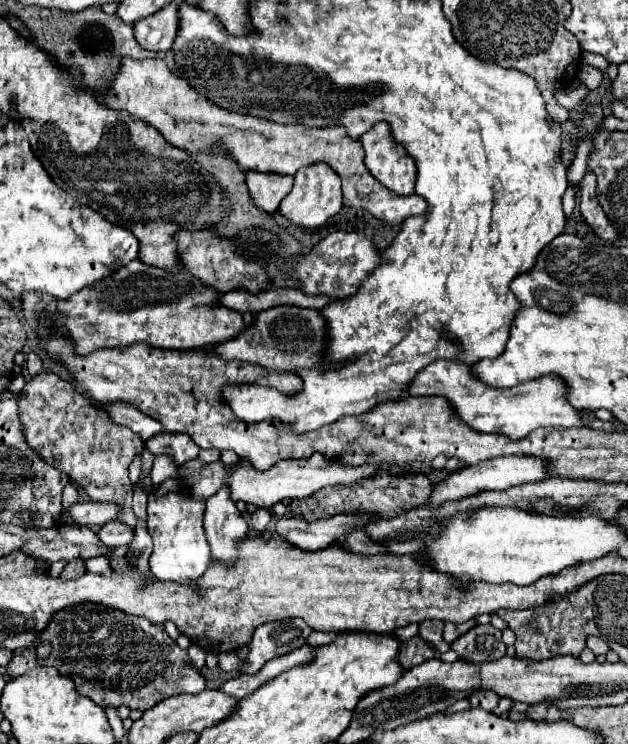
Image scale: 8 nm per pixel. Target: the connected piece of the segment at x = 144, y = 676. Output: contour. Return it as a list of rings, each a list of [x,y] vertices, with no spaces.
[[[101,605],[63,609],[53,615],[53,621],[49,621],[39,641],[49,641],[53,645],[51,655],[47,659],[37,659],[33,647],[25,647],[23,651],[15,649],[7,673],[15,679],[35,667],[55,667],[63,677],[75,681],[77,693],[93,699],[101,707],[127,705],[147,711],[165,697],[201,693],[201,689],[205,689],[203,675],[195,669],[191,673],[187,651],[179,649],[163,627],[143,617],[129,617],[117,609],[101,609]]]

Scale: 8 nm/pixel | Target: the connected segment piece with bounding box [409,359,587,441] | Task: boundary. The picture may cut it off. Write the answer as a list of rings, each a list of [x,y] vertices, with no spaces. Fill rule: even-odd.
[[[433,361],[413,379],[409,387],[411,395],[445,395],[449,403],[455,407],[457,415],[463,423],[479,433],[499,433],[513,441],[525,439],[531,431],[539,427],[585,427],[583,413],[573,409],[569,401],[565,401],[565,381],[561,377],[539,377],[537,381],[525,381],[521,385],[499,389],[481,383],[473,375],[473,367],[457,361]]]

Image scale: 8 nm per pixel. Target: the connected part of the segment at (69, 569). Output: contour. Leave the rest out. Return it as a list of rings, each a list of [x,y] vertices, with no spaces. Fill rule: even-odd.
[[[77,559],[75,563],[69,563],[59,577],[61,577],[61,579],[77,579],[77,577],[81,577],[83,573],[85,573],[85,571],[83,571],[83,561]]]

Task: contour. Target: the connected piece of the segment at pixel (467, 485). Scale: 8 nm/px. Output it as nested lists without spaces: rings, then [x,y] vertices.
[[[517,455],[495,457],[495,459],[481,461],[477,465],[463,467],[455,473],[447,475],[445,481],[441,481],[433,487],[429,503],[437,507],[437,505],[441,505],[443,501],[449,501],[449,499],[461,499],[461,497],[475,495],[475,493],[481,493],[481,491],[487,491],[487,489],[503,491],[503,489],[509,489],[509,487],[515,487],[515,485],[521,485],[521,483],[531,483],[531,481],[539,481],[539,479],[547,479],[547,477],[549,477],[549,465],[541,459],[537,459],[537,457],[517,457]]]

